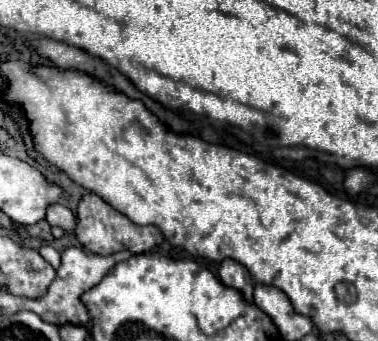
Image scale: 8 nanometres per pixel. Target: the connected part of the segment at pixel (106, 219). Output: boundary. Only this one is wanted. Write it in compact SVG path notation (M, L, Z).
M85 194L77 208L77 240L81 246L95 254L115 254L121 250L129 250L133 254L141 254L151 250L153 246L163 242L163 234L157 226L137 226L131 220L127 220L123 214L119 214L115 208L111 208L101 196L97 194Z

